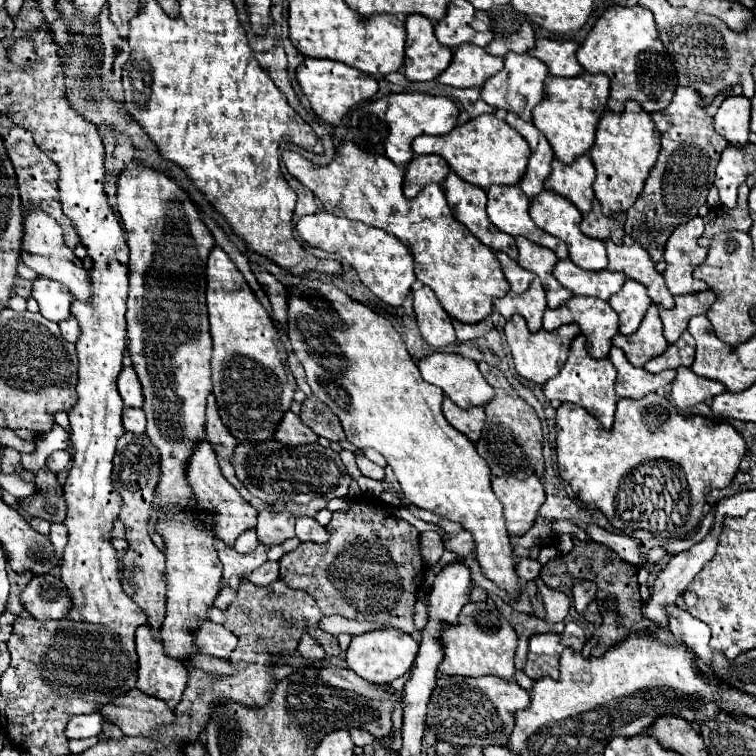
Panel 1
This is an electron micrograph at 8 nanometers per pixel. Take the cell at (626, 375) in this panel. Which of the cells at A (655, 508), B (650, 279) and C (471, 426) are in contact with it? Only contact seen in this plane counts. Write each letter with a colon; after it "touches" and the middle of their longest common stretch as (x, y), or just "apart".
A: touches (637, 398)
B: apart
C: apart

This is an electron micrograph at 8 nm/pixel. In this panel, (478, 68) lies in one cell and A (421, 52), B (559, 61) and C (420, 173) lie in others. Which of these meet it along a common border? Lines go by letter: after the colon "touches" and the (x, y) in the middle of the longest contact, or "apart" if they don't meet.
A: touches (447, 66)
B: apart
C: apart

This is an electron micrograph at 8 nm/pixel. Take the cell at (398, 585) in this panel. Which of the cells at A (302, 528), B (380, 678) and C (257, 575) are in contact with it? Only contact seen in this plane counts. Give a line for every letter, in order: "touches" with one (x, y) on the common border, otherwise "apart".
A: touches (319, 543)
B: touches (401, 630)
C: touches (278, 570)

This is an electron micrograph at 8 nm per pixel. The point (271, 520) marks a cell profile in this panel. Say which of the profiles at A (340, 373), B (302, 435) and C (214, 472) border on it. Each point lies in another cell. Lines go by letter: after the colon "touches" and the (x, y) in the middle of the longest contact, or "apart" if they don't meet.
A: apart
B: apart
C: touches (256, 519)

